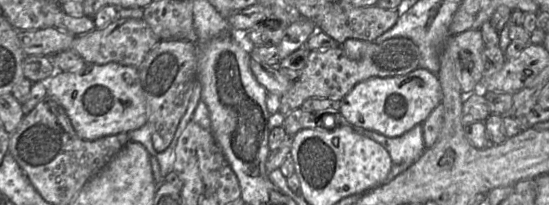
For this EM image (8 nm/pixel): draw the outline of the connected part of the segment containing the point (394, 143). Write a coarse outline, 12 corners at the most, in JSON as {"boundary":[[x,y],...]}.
{"boundary":[[422,124],[397,137],[354,128],[389,153],[413,164],[425,151]]}

